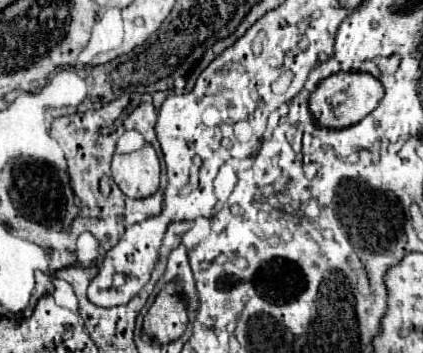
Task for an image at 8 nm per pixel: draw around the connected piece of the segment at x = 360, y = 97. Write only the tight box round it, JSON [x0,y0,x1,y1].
[310,72,384,128]

